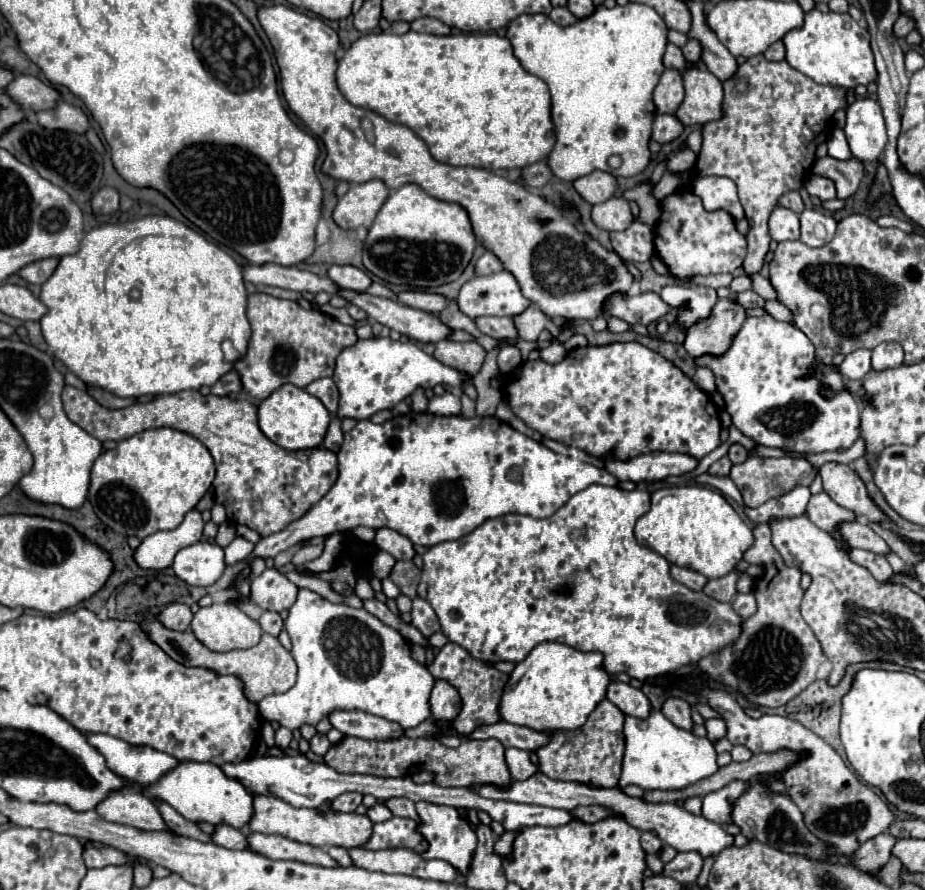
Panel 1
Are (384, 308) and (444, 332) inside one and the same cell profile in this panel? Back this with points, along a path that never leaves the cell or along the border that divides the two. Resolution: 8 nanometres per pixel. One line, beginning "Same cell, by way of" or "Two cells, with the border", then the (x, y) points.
Same cell, by way of (436, 331)

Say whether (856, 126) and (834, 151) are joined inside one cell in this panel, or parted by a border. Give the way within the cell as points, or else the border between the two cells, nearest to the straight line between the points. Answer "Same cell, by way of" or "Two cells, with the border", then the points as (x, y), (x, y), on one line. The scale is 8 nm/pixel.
Two cells, with the border (844, 129), (847, 142), (849, 143), (851, 152), (853, 153), (854, 157)

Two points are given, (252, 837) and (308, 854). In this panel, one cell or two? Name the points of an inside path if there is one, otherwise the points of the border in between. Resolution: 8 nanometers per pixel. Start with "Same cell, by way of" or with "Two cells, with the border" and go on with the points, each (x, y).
Same cell, by way of (280, 854)

